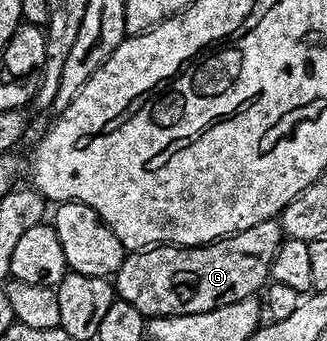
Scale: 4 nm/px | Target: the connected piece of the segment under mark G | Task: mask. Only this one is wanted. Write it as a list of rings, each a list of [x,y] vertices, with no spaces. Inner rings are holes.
[[[269,218],[260,224],[252,224],[252,228],[240,230],[229,238],[220,238],[217,242],[208,242],[204,246],[163,244],[127,253],[112,281],[117,297],[132,304],[132,308],[138,309],[147,320],[212,312],[216,308],[242,302],[245,298],[253,298],[259,293],[258,289],[261,291],[267,285],[272,260],[282,241],[284,235],[281,221]]]

